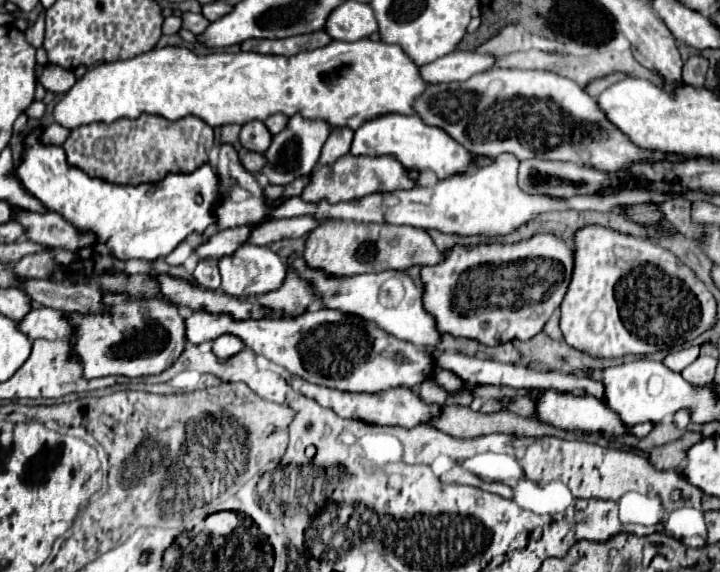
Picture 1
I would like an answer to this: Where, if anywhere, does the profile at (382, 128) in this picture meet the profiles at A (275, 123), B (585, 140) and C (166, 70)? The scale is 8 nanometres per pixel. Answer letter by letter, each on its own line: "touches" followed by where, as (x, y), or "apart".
A: apart
B: touches (447, 133)
C: touches (384, 114)

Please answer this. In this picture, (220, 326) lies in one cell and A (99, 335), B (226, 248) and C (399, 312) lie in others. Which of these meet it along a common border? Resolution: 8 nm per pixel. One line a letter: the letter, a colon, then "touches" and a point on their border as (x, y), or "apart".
A: touches (184, 329)
B: apart
C: touches (375, 323)

